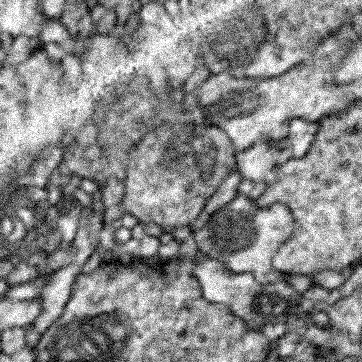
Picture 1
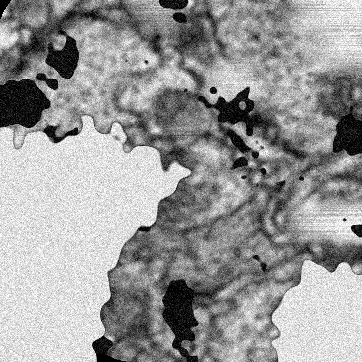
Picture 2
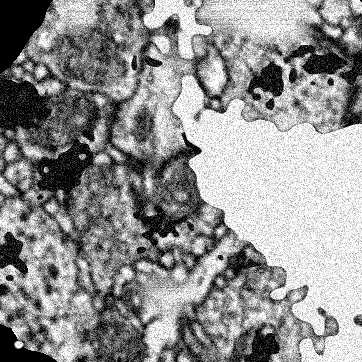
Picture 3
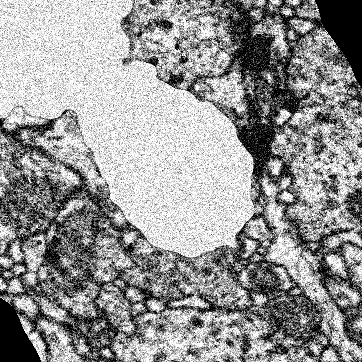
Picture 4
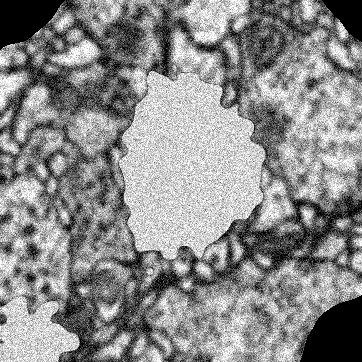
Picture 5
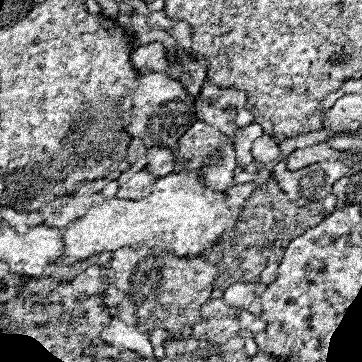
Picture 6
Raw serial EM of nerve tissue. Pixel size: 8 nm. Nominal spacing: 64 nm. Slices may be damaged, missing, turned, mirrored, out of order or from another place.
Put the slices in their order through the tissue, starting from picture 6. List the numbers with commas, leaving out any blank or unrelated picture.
6, 5, 4, 3, 2, 1

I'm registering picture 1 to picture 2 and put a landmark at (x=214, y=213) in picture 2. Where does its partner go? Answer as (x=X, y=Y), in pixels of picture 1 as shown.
(x=143, y=168)

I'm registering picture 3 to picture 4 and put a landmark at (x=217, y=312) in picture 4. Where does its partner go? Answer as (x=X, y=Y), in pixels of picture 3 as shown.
(x=83, y=276)

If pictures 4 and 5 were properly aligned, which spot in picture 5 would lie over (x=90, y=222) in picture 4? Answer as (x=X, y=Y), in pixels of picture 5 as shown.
(x=119, y=103)

